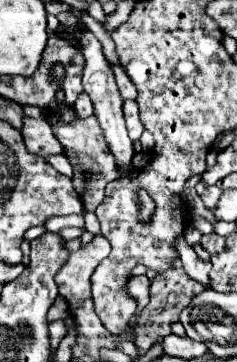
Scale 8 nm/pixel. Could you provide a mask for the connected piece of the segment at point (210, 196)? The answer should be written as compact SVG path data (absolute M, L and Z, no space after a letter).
M207 187L207 189L203 191L203 195L201 195L201 199L203 199L203 203L205 203L205 207L207 207L209 211L215 211L219 197L221 197L221 189L219 189L219 187Z

